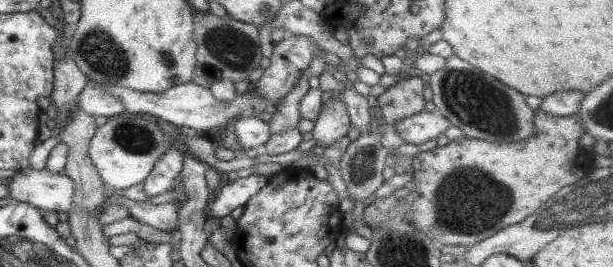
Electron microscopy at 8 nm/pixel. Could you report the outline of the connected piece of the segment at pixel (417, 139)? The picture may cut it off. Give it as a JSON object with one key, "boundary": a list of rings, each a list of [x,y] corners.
{"boundary":[[[426,109],[411,117],[397,121],[393,127],[407,143],[419,145],[431,141],[449,129],[449,120],[437,111],[428,112]]]}

